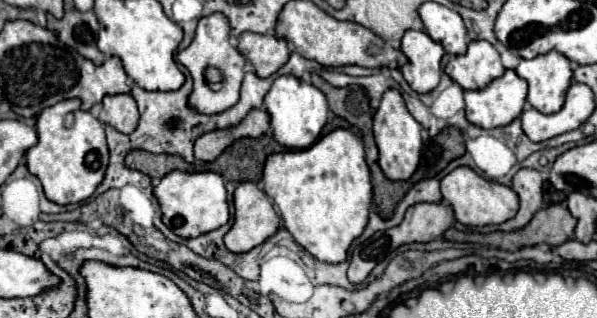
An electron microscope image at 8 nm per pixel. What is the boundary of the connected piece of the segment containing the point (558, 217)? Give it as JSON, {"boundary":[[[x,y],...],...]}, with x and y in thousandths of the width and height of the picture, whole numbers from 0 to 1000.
{"boundary":[[[921,642],[918,654],[898,667],[898,679],[864,730],[804,736],[804,767],[817,767],[854,792],[894,767],[938,774],[961,742],[961,711],[965,686],[951,667],[951,654],[938,642]]]}

